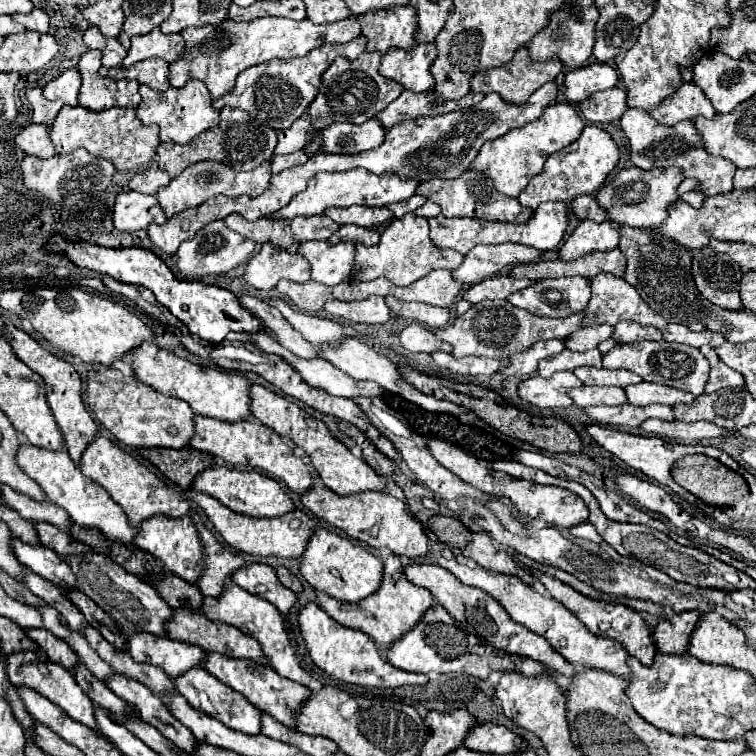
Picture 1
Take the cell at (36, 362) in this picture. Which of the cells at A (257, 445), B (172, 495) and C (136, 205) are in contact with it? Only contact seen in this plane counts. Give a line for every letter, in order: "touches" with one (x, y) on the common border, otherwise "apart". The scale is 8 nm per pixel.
A: apart
B: touches (86, 448)
C: apart

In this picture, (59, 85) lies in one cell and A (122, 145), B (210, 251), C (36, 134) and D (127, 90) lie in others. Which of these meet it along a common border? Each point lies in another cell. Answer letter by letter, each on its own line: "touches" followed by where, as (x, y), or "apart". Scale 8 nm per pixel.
A: touches (70, 105)
B: apart
C: apart
D: touches (80, 84)

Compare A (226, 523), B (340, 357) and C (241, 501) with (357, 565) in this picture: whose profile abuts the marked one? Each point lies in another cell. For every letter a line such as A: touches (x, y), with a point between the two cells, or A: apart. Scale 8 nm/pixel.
A: touches (307, 543)
B: apart
C: apart

